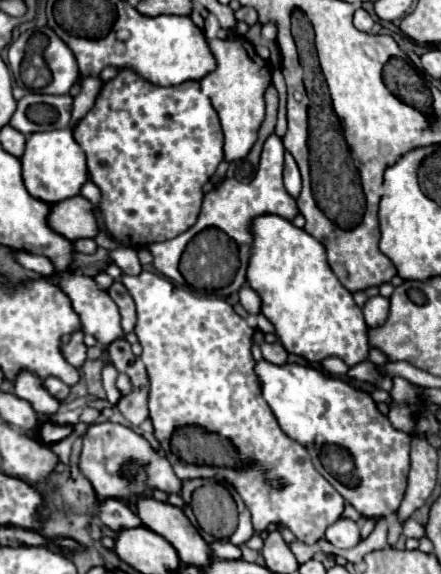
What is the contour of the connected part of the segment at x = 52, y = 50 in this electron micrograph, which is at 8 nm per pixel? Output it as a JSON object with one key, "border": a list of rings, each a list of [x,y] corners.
{"border":[[[50,27],[49,46],[45,48],[45,62],[49,64],[53,72],[53,80],[39,92],[41,94],[69,94],[69,88],[79,78],[79,68],[77,68],[73,52]]]}

